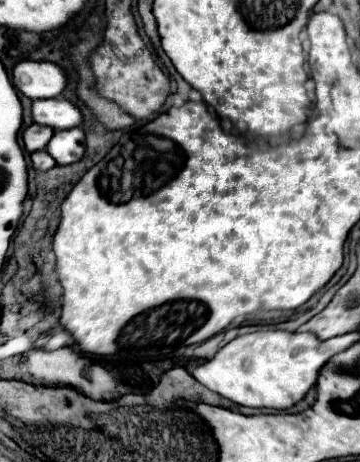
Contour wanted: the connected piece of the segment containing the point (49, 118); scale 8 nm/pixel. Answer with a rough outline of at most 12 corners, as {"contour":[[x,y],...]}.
{"contour":[[65,97],[33,101],[33,121],[53,129],[83,123]]}

